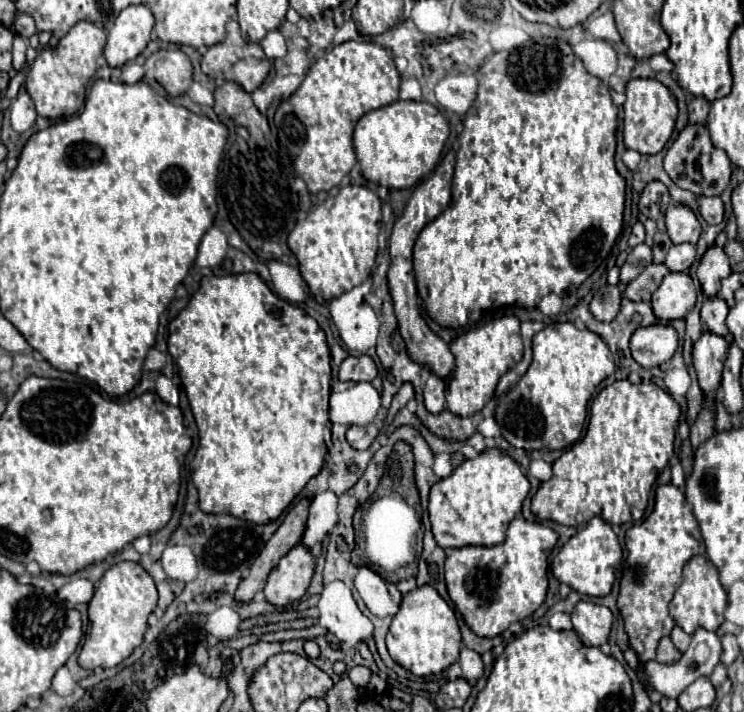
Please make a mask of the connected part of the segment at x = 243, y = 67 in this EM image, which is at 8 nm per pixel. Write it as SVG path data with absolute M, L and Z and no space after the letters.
M231 20L227 24L227 38L215 46L211 46L207 50L207 54L201 58L201 70L211 76L213 80L221 78L221 80L231 80L231 82L237 82L241 84L247 92L253 92L255 88L261 86L261 82L265 80L265 76L269 74L271 70L271 62L267 60L265 52L261 50L259 44L253 44L253 42L247 42L241 38L239 34L239 24L235 20Z

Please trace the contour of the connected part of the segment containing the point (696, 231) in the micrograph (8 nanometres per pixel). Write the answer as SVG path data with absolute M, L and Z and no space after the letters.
M671 204L665 214L665 224L667 224L667 232L673 244L681 244L681 242L697 244L699 234L701 234L701 224L691 206Z

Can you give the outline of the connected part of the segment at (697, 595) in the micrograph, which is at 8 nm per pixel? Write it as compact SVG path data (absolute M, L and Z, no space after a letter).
M693 556L685 568L683 568L683 582L677 588L671 604L669 614L673 616L675 624L681 626L687 634L693 634L695 628L705 630L717 630L723 624L723 614L727 608L727 592L719 584L719 572L715 572L715 566L707 562L705 556Z

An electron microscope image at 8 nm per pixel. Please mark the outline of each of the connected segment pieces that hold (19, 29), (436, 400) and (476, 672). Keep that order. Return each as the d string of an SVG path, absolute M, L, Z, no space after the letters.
M19 14L17 20L15 20L15 24L11 26L11 32L29 38L29 36L33 36L37 30L35 30L35 22L33 22L33 18L31 18L29 14Z
M429 374L429 380L425 384L425 406L429 412L437 414L445 408L445 380L439 378L437 374Z
M463 648L461 650L461 658L459 658L459 664L463 668L463 678L473 682L477 680L481 674L483 674L483 662L481 662L481 656L469 648Z

